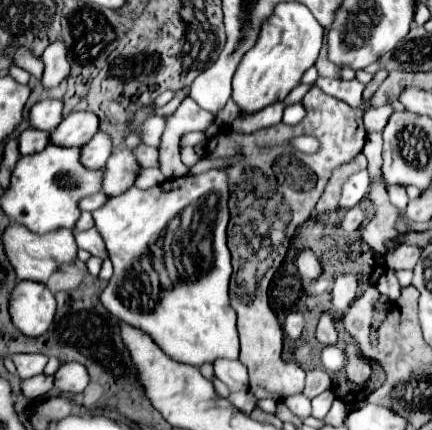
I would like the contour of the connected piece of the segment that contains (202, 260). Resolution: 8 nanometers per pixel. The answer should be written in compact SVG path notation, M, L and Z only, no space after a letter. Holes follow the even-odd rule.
M210 169L208 173L200 175L186 175L180 179L164 181L158 187L142 191L138 187L130 187L124 195L112 197L104 207L96 209L94 221L96 229L100 231L110 261L114 265L114 275L108 281L108 287L102 291L102 303L108 307L112 315L122 319L124 323L148 333L156 345L176 361L200 367L206 361L214 361L218 357L238 359L240 344L236 331L236 311L232 311L230 297L228 297L228 283L232 275L230 263L230 249L226 245L226 227L230 221L228 211L228 175L220 169ZM172 243L172 247L180 249L180 259L174 259L176 279L170 281L170 287L160 287L148 275L148 263L152 267L154 253L160 249L164 261L164 247Z

